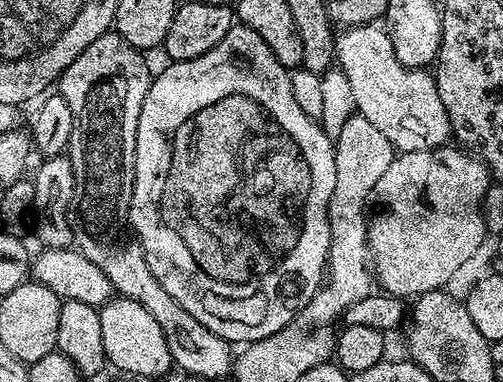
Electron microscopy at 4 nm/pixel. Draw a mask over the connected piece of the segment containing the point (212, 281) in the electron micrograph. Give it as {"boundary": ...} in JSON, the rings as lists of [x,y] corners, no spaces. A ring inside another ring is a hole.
{"boundary":[[[234,25],[227,33],[227,37],[223,37],[223,41],[219,41],[219,45],[215,45],[215,49],[203,53],[203,57],[195,57],[191,61],[179,61],[178,63],[170,62],[168,66],[163,68],[158,75],[156,72],[152,76],[147,89],[147,97],[143,97],[143,109],[139,109],[139,129],[135,137],[135,181],[129,206],[129,226],[137,242],[145,250],[147,265],[151,269],[151,273],[155,273],[159,285],[163,285],[163,289],[167,289],[167,293],[171,293],[171,297],[175,297],[175,301],[179,301],[179,305],[183,305],[183,309],[187,309],[187,313],[191,313],[191,317],[195,317],[195,321],[199,321],[199,325],[207,325],[207,329],[211,329],[211,333],[215,333],[230,345],[244,345],[266,339],[279,333],[288,323],[293,322],[295,316],[309,304],[314,293],[321,290],[323,286],[323,276],[326,274],[329,261],[329,202],[335,189],[334,140],[324,132],[318,120],[307,117],[307,113],[303,113],[303,109],[299,109],[299,104],[295,101],[295,93],[291,93],[290,72],[283,65],[279,65],[275,53],[271,53],[271,49],[267,49],[263,37],[259,37],[259,33],[255,33],[250,27]]]}

